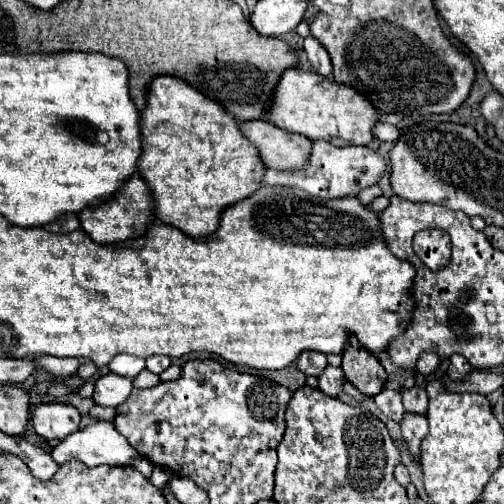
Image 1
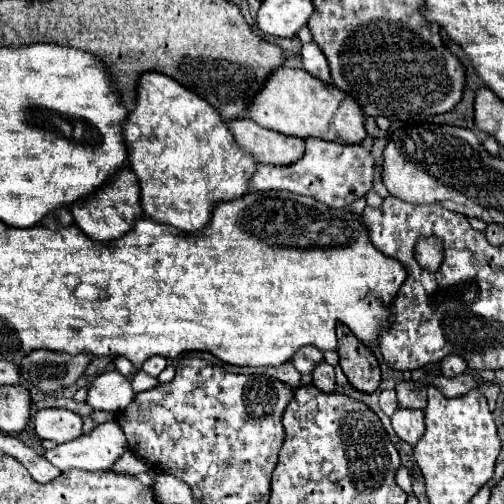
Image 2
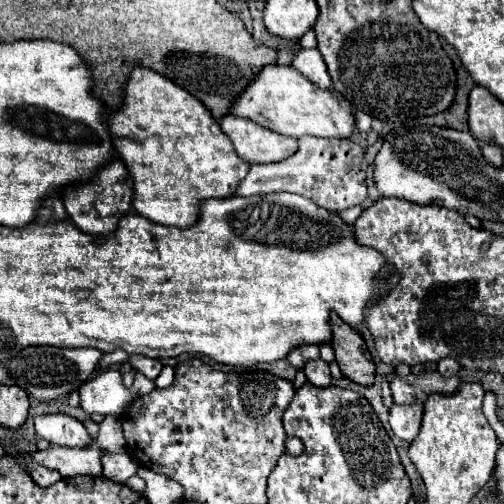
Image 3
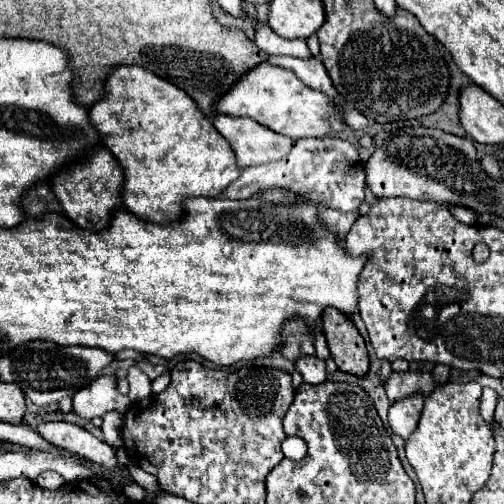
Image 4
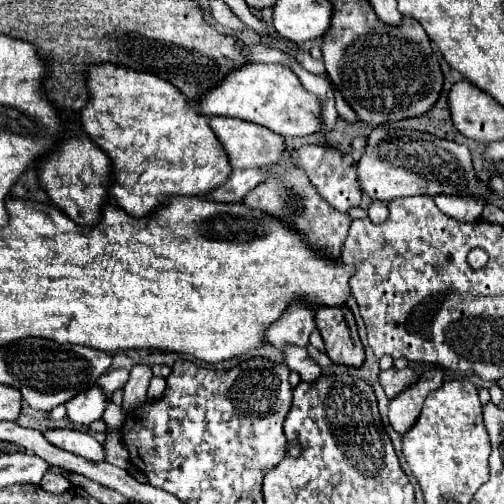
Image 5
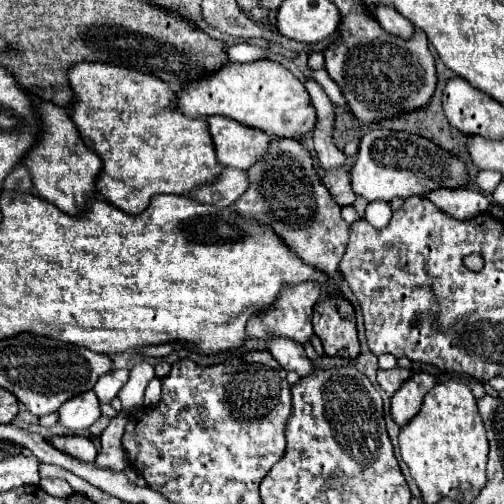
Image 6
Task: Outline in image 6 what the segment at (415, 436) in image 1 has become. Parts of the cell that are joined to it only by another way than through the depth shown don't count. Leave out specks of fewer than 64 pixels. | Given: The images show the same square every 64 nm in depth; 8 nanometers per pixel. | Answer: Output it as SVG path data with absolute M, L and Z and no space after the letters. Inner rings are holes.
M414 372L410 380L396 390L396 394L392 396L390 412L398 426L404 426L408 420L412 420L418 414L424 394L434 386L434 382L436 382L434 376L424 372Z

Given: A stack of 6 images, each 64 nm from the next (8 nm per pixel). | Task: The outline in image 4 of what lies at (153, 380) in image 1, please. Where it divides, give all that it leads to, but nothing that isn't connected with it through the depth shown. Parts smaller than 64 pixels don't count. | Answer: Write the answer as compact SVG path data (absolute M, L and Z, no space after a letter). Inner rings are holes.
M132 366L128 370L128 384L130 384L128 398L132 402L140 402L150 396L150 378L138 366Z

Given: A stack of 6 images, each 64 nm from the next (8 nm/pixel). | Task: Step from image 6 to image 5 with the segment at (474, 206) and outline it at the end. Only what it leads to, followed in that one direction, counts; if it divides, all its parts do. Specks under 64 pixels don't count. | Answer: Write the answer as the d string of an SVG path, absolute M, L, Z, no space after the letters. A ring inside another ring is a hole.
M438 194L434 196L434 202L440 210L444 210L446 216L452 216L454 220L462 222L474 222L482 216L482 210L486 202L476 196L448 196L448 194Z

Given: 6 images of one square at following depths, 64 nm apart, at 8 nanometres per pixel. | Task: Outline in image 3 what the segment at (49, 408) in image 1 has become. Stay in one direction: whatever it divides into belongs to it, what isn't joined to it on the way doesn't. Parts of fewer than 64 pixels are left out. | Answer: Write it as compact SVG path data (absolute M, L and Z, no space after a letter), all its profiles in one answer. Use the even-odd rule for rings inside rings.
M48 414L48 416L38 416L34 424L36 424L36 434L48 440L52 446L86 448L88 444L92 444L92 436L76 418L64 414Z

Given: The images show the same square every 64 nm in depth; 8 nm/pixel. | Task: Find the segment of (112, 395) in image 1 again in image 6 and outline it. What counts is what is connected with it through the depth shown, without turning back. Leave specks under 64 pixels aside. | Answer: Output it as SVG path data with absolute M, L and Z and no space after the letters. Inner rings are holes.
M84 392L66 400L58 410L58 424L64 426L70 434L82 434L100 418L100 402L96 394Z

